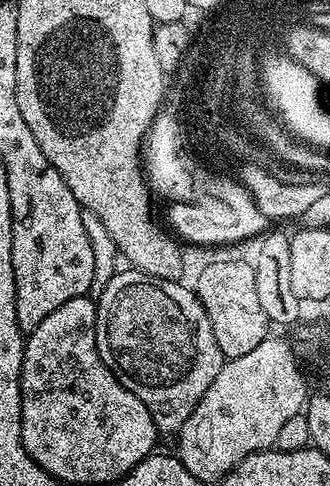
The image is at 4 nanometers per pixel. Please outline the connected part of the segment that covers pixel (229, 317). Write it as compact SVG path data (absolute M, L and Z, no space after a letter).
M250 259L215 260L212 264L205 265L200 270L195 284L193 283L193 291L213 326L213 338L217 338L217 346L227 360L241 358L241 354L249 354L249 350L261 346L261 342L267 339L269 335L269 321L265 310L261 310L261 301L259 301L257 295L255 266Z

